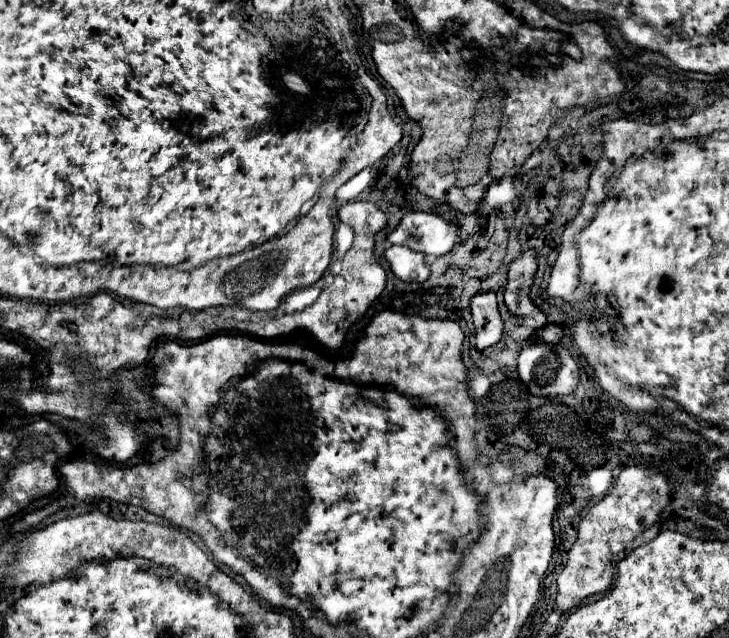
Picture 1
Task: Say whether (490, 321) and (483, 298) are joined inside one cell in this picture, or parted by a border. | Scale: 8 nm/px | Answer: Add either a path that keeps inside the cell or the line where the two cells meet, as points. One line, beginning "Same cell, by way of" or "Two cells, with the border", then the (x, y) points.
Same cell, by way of (488, 310)

